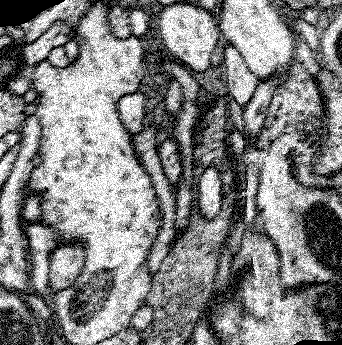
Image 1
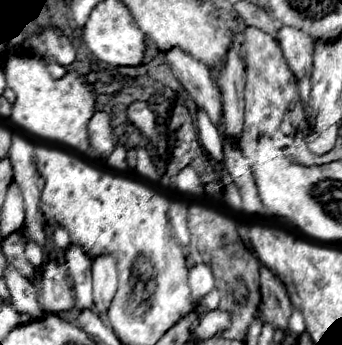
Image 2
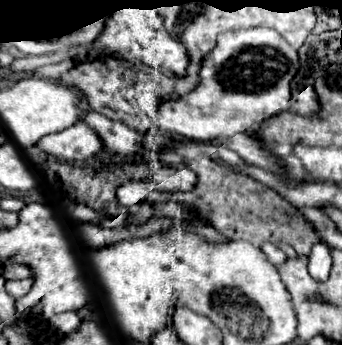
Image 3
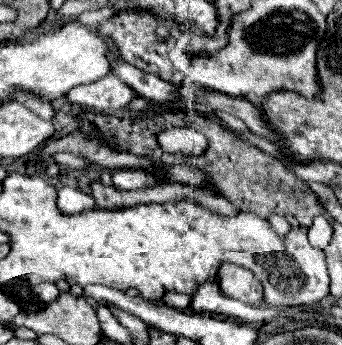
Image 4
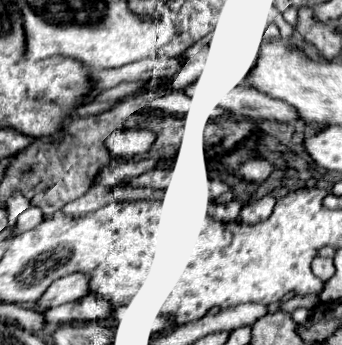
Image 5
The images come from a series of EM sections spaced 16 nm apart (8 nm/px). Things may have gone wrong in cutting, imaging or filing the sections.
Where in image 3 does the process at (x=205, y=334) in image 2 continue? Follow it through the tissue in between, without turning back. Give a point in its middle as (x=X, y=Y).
(x=320, y=257)

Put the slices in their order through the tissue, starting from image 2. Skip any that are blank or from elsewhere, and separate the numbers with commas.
2, 5, 1, 4, 3

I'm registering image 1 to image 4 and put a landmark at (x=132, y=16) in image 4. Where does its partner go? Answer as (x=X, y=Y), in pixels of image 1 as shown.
(x=315, y=96)

